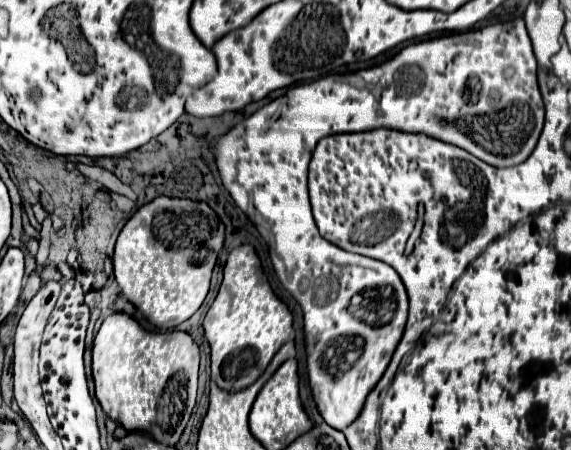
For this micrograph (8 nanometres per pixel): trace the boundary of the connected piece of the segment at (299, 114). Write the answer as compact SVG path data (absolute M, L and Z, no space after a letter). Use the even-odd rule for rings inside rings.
M519 17L507 23L407 45L393 59L371 69L331 74L311 83L295 85L283 97L273 99L217 139L213 153L221 185L229 191L235 205L255 223L257 231L269 245L271 263L281 285L303 309L309 385L327 425L343 431L361 413L367 395L383 377L403 337L409 301L405 285L391 265L343 251L319 235L308 194L308 166L317 141L325 135L387 127L407 133L425 133L469 151L489 165L509 167L523 163L535 149L543 129L543 115L545 109L537 85L537 61L525 23ZM523 103L529 107L529 115L525 111L519 113L519 105Z

